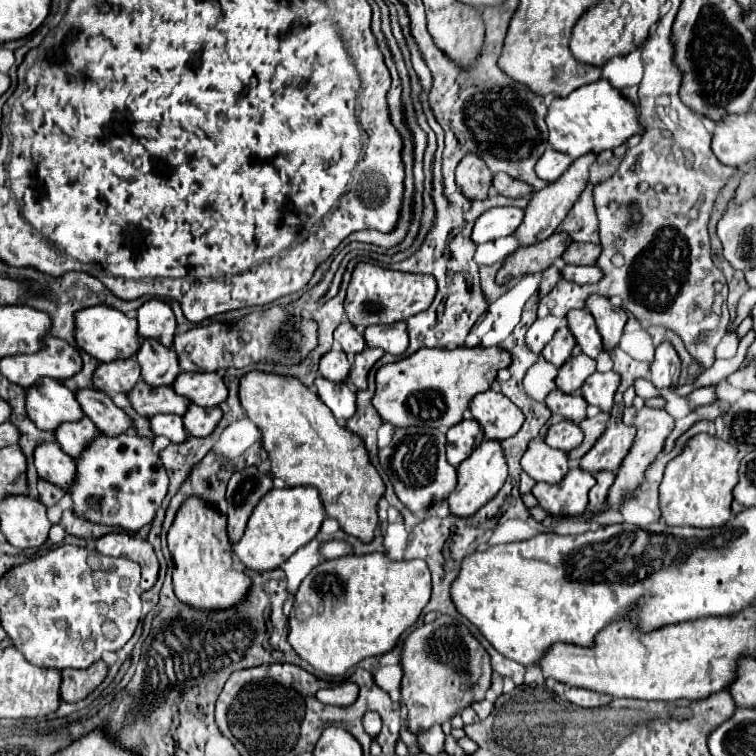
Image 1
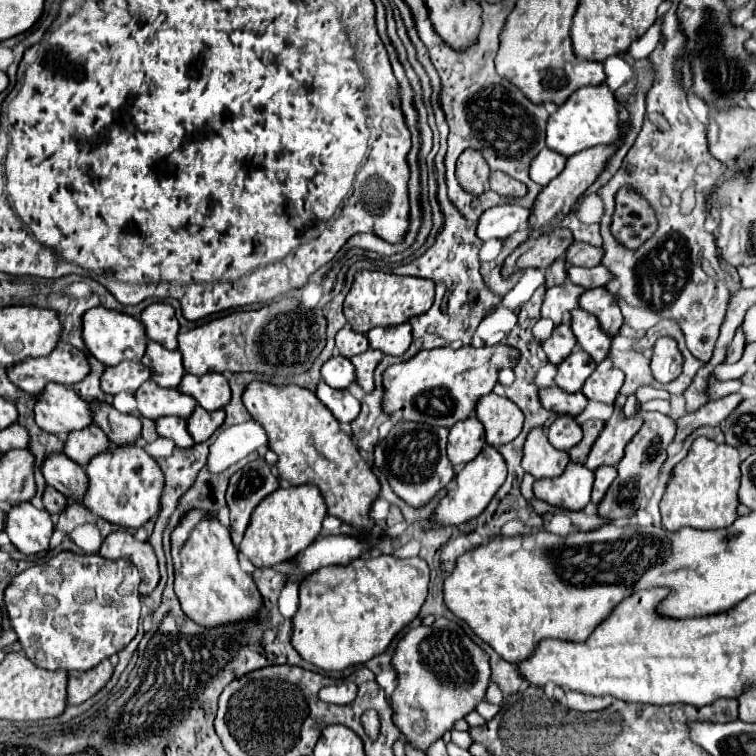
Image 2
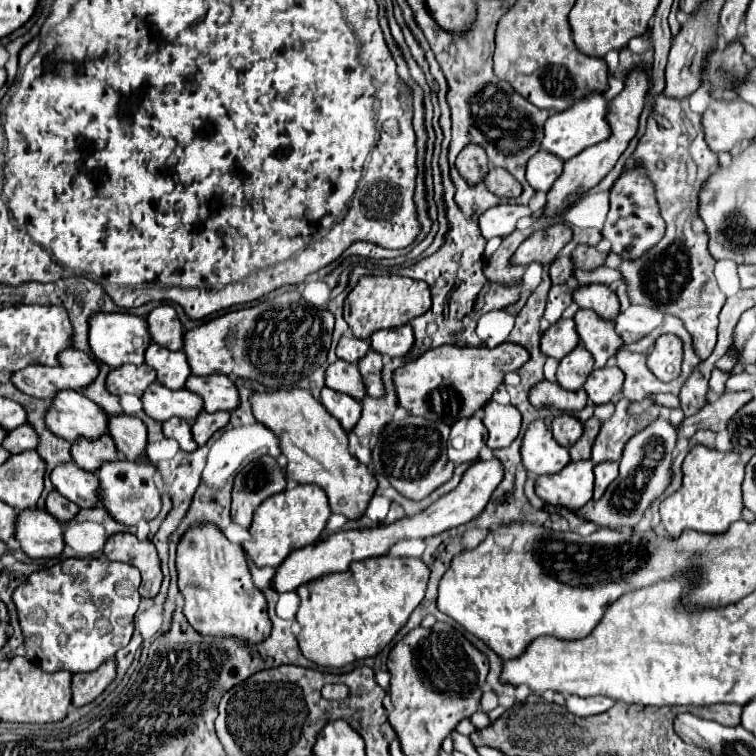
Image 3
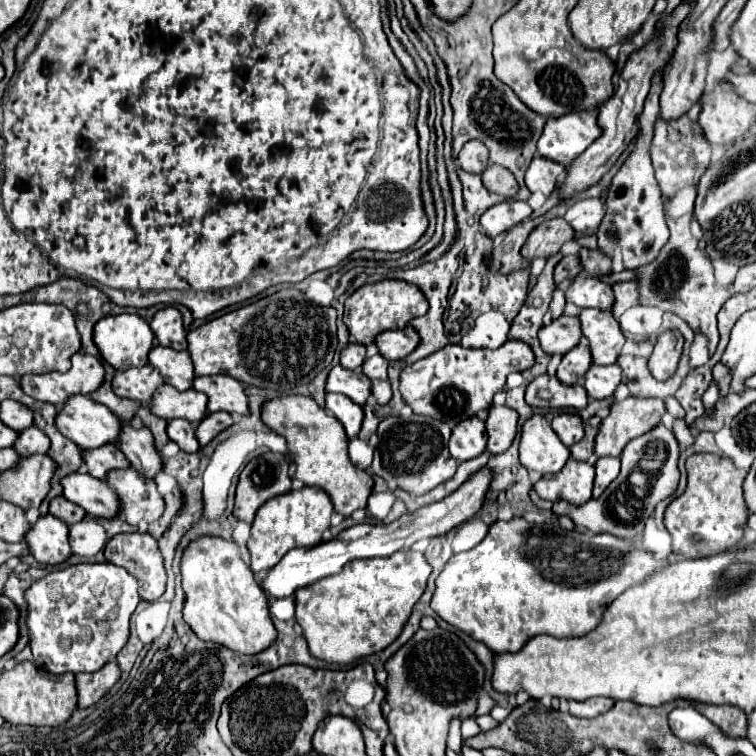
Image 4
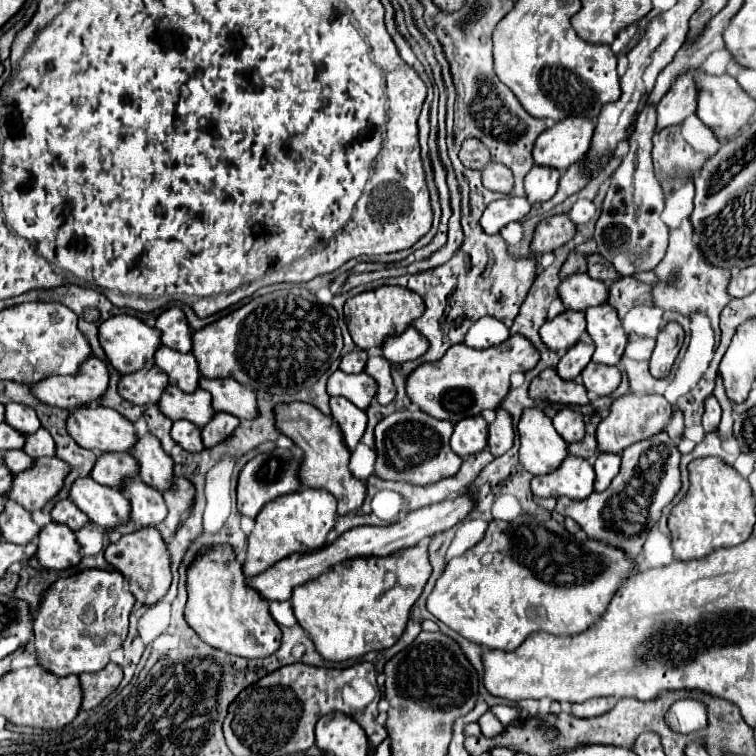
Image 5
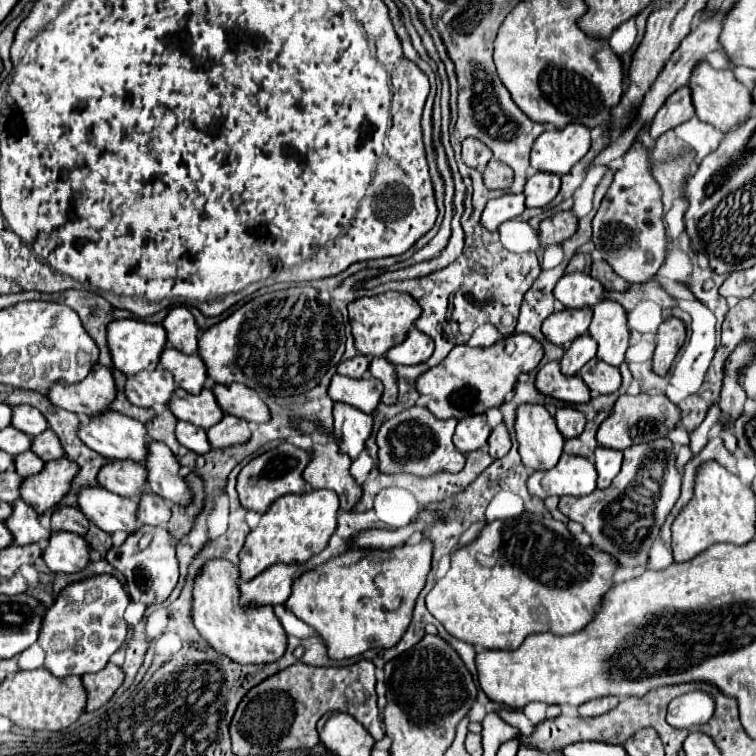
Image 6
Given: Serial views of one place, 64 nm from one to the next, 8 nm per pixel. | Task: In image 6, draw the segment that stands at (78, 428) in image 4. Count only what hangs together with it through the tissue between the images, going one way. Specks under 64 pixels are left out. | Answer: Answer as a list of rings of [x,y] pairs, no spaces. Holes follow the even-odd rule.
[[[114,410],[104,412],[100,418],[84,418],[78,430],[80,440],[96,450],[98,454],[110,458],[110,460],[132,460],[132,462],[146,462],[148,456],[148,446],[150,446],[150,436],[146,432],[146,426],[134,418],[128,418],[124,414],[118,414]]]

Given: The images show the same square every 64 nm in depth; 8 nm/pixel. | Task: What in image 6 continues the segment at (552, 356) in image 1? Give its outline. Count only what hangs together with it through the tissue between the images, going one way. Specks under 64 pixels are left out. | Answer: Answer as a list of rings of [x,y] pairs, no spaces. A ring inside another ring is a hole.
[[[566,308],[562,312],[554,312],[544,320],[542,332],[550,342],[568,348],[576,338],[588,332],[590,310],[592,308],[582,308],[582,310]]]

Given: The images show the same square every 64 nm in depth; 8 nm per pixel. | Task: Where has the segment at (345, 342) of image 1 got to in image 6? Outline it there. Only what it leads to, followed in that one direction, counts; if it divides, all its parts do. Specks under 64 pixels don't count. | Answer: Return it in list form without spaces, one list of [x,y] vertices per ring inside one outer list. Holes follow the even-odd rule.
[[[354,356],[346,362],[340,362],[338,364],[338,374],[342,376],[350,376],[350,378],[364,378],[364,374],[368,372],[368,366],[370,366],[370,360],[366,356]]]

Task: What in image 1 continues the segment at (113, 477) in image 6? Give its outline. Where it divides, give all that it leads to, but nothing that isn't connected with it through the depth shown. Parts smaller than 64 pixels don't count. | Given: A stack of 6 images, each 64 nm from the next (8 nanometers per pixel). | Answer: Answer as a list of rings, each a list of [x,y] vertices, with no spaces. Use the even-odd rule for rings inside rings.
[[[84,416],[80,422],[62,424],[54,434],[60,448],[66,450],[66,454],[70,454],[72,458],[78,458],[78,454],[82,454],[86,446],[90,446],[90,442],[100,434],[100,430],[88,416]]]

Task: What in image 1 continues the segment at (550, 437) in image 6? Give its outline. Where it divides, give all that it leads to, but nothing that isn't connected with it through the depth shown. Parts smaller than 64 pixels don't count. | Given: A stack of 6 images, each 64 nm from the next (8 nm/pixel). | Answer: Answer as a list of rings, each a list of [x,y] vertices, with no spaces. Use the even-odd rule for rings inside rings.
[[[532,438],[522,456],[522,468],[536,482],[558,484],[568,472],[568,454],[550,448],[542,438]]]

